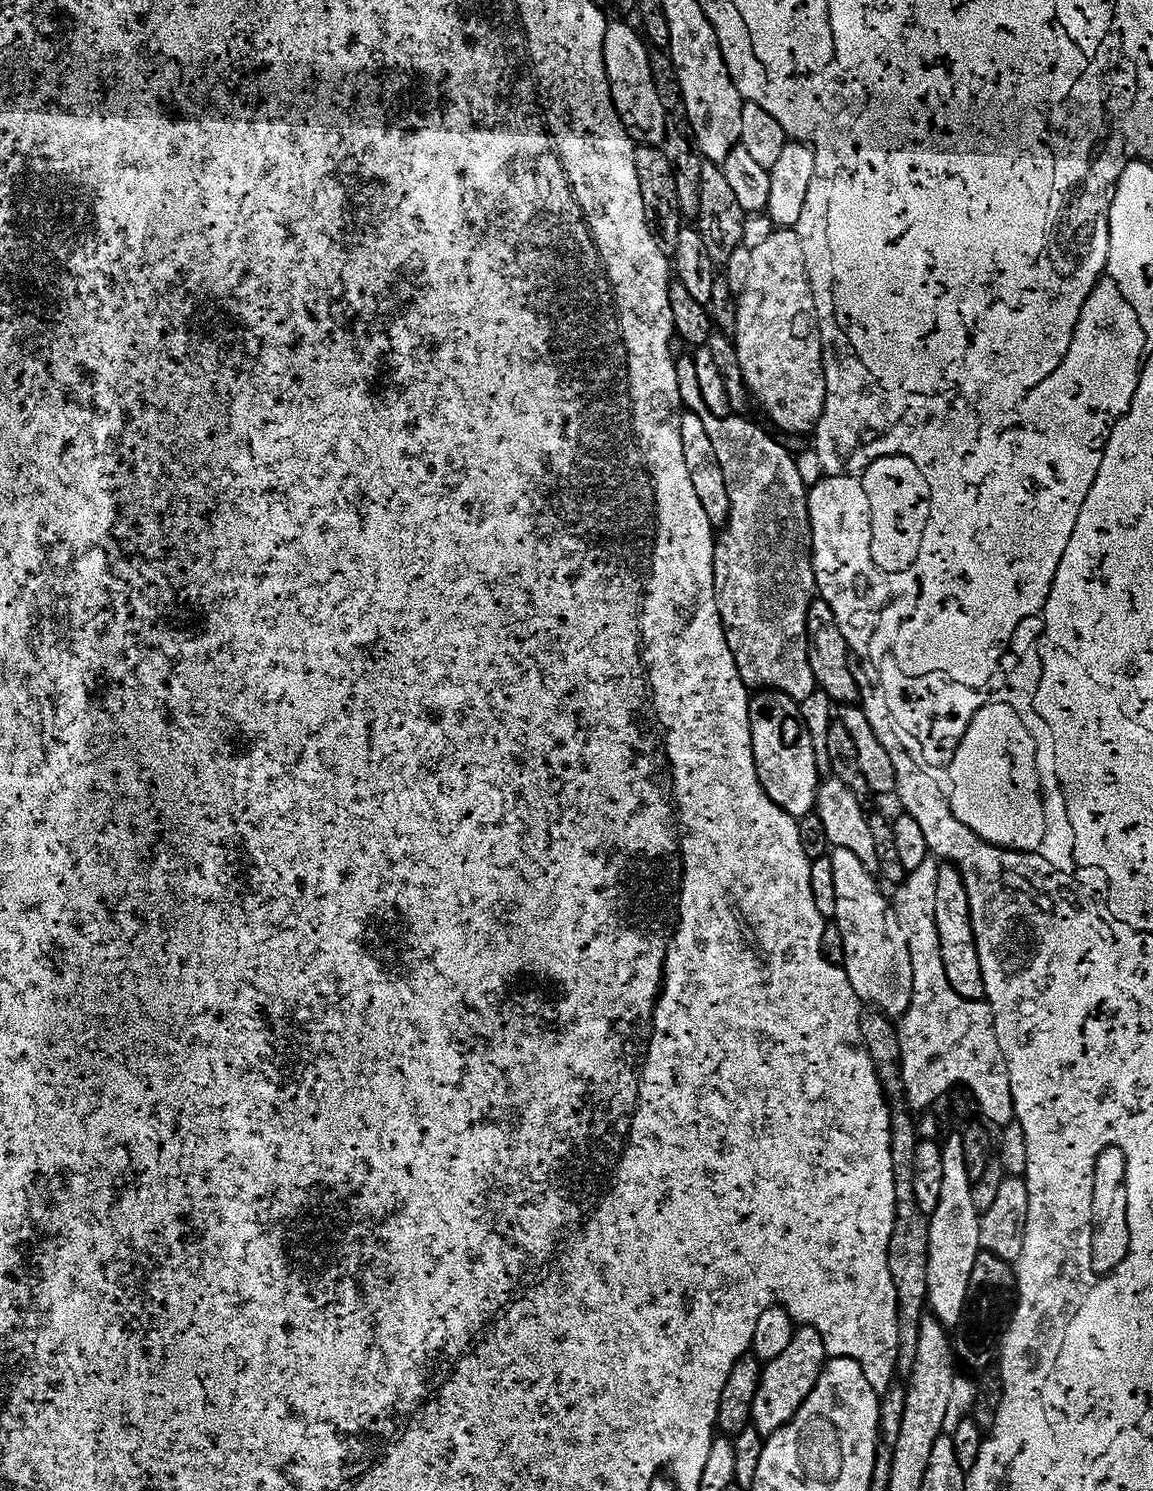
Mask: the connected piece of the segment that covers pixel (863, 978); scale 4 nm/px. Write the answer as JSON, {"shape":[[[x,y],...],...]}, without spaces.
{"shape":[[[838,848],[830,857],[833,860],[834,892],[837,894],[834,924],[840,927],[840,940],[844,943],[843,963],[850,982],[865,1005],[883,1012],[885,1016],[903,1017],[910,1010],[910,1002],[914,998],[914,962],[910,962],[910,946],[906,942],[902,922],[898,922],[893,901],[884,897],[879,882],[872,877],[873,869],[867,868],[858,858],[858,854]]]}

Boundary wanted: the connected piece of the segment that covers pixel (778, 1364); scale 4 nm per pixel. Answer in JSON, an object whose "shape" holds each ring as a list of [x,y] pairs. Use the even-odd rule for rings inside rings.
{"shape":[[[804,1326],[797,1331],[786,1352],[766,1364],[760,1377],[760,1389],[754,1402],[752,1418],[761,1437],[780,1432],[800,1412],[801,1406],[810,1398],[814,1386],[820,1381],[826,1363],[826,1345],[818,1330]]]}

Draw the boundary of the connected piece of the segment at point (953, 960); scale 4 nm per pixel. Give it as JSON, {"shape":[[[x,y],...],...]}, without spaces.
{"shape":[[[947,862],[941,863],[938,874],[936,921],[942,942],[942,962],[946,962],[946,978],[950,978],[950,986],[954,986],[954,990],[962,998],[984,1000],[984,979],[976,949],[976,935],[972,929],[970,898],[960,869]]]}

